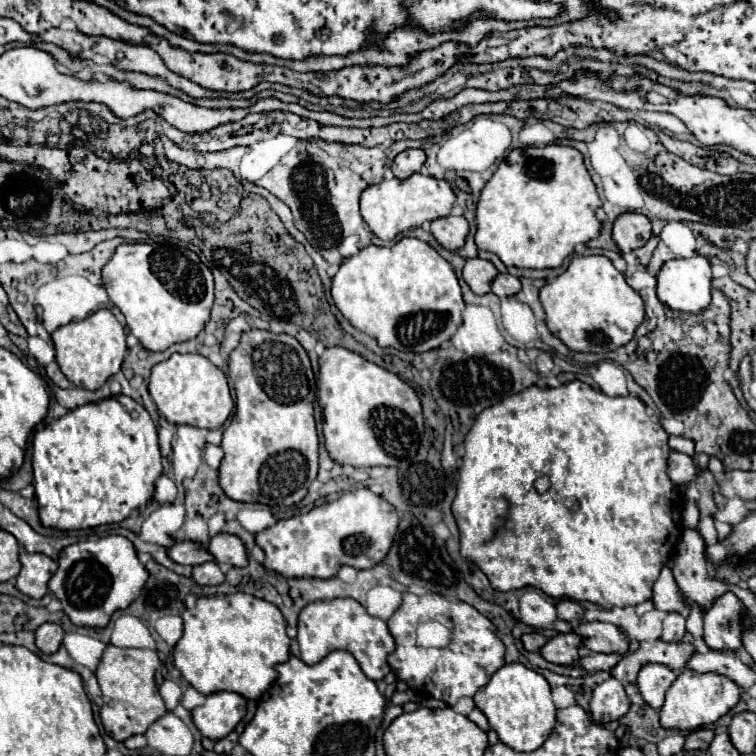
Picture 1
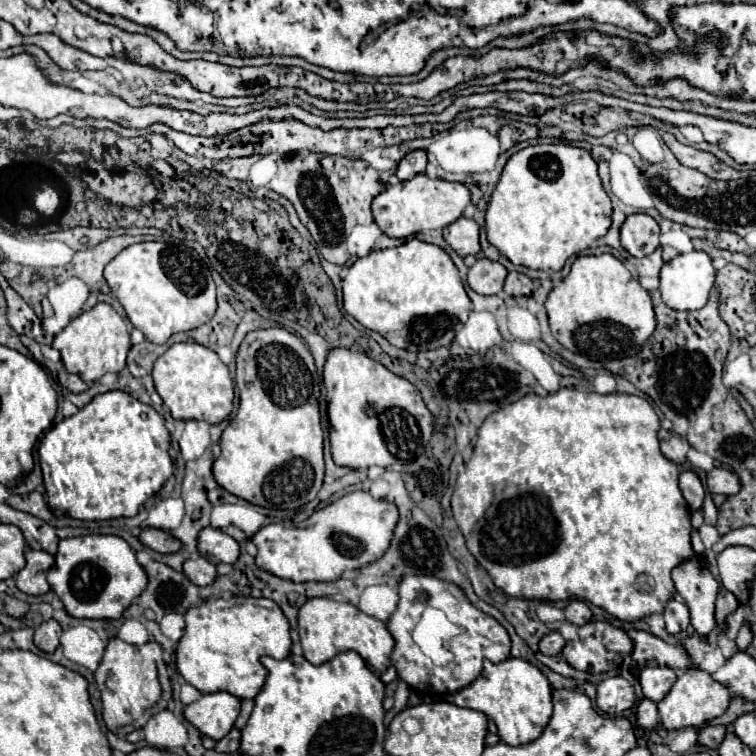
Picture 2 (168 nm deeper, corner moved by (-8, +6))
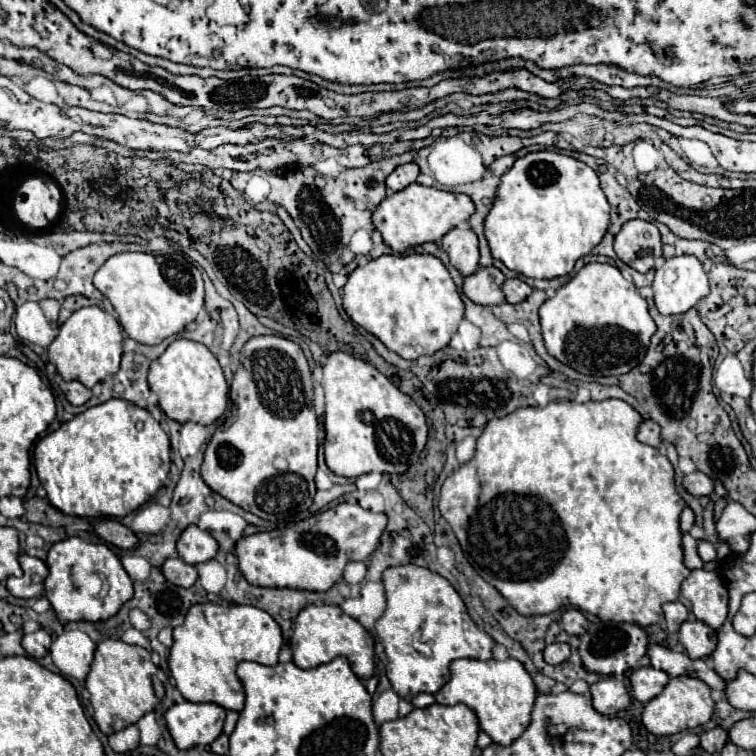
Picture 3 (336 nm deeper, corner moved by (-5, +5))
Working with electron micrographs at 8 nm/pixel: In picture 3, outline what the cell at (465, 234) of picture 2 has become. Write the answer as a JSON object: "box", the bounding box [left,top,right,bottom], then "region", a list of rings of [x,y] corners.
{"box":[441,226,479,276],"region":[[[457,226],[441,238],[441,248],[449,254],[451,264],[469,276],[479,268],[479,240],[467,226]]]}

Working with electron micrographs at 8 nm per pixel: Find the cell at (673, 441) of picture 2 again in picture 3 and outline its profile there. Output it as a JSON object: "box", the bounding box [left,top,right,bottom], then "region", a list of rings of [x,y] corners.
{"box":[637,420,661,448],"region":[[[645,420],[639,428],[639,434],[637,438],[643,442],[643,444],[649,444],[653,448],[659,448],[661,446],[661,428],[653,422],[653,420]]]}

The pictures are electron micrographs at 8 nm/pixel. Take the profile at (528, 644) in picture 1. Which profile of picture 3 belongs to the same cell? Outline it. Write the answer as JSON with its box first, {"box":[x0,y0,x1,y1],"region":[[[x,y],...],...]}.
{"box":[543,642,571,664],"region":[[[553,642],[543,650],[545,662],[549,662],[549,664],[561,664],[569,658],[569,654],[571,654],[569,644],[561,644],[561,642]]]}

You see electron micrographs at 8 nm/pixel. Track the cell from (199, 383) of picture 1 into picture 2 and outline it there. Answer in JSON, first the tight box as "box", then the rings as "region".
{"box":[152,343,234,423],"region":[[[174,343],[152,369],[156,391],[174,419],[202,419],[206,423],[220,423],[232,413],[234,383],[228,367],[214,351],[198,343]]]}

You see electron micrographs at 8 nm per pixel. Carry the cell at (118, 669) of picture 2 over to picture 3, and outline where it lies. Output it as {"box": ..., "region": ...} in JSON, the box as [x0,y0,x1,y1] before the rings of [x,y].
{"box":[85,638,157,734],"region":[[[105,638],[97,646],[97,654],[87,674],[85,686],[91,692],[93,720],[103,734],[115,734],[131,724],[135,724],[143,714],[155,708],[157,696],[153,690],[153,680],[147,672],[151,666],[151,652],[141,646],[129,646],[119,638]]]}

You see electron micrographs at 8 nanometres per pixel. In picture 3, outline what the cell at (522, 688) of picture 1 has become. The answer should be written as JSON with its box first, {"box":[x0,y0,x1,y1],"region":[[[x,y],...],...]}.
{"box":[435,658,537,746],"region":[[[515,658],[507,660],[455,660],[451,664],[451,680],[435,694],[435,700],[445,706],[465,704],[469,706],[477,718],[481,730],[485,730],[493,742],[501,746],[509,746],[517,740],[531,722],[531,710],[537,698],[537,688],[525,666]]]}

